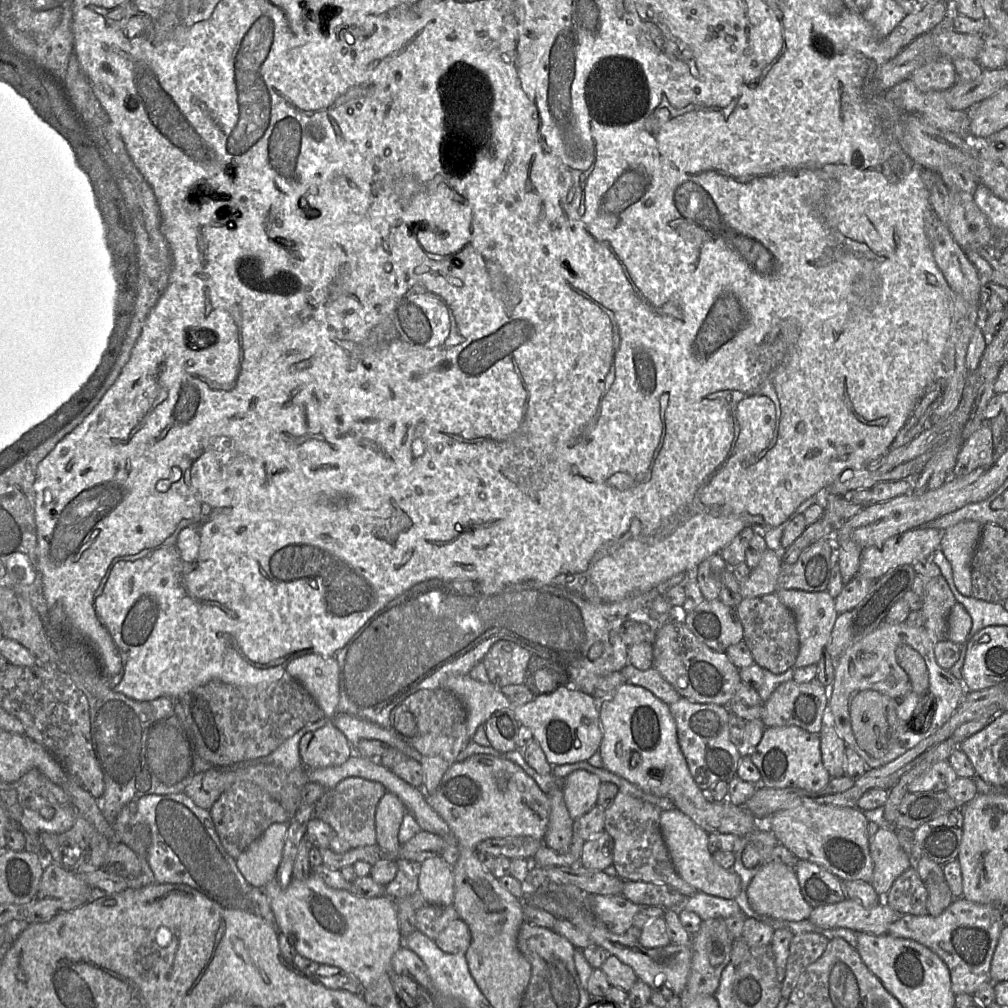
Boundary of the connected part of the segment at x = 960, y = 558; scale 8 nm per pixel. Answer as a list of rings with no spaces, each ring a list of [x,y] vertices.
[[[963,521],[945,530],[940,549],[949,561],[956,588],[964,596],[972,596],[972,558],[983,524]]]

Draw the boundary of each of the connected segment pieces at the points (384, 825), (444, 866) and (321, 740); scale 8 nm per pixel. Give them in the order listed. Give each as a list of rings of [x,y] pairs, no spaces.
[[[386,792],[380,799],[375,812],[375,829],[377,845],[387,852],[398,852],[399,828],[404,815],[408,812],[399,797]]]
[[[440,856],[420,865],[418,893],[428,905],[450,906],[454,900],[452,867]]]
[[[329,722],[300,738],[299,753],[306,768],[320,769],[343,764],[354,754],[354,748],[346,736]]]

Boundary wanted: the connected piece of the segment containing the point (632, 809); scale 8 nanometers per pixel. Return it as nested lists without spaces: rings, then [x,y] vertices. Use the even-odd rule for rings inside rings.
[[[619,791],[612,804],[604,810],[604,831],[613,839],[613,866],[617,875],[624,881],[665,883],[679,890],[684,896],[691,897],[698,891],[688,884],[676,871],[660,829],[661,810],[642,799]]]

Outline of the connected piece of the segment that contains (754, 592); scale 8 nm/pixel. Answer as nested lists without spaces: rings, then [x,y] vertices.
[[[767,549],[759,564],[751,570],[748,579],[740,584],[742,598],[755,598],[776,593],[781,566],[781,552]]]

